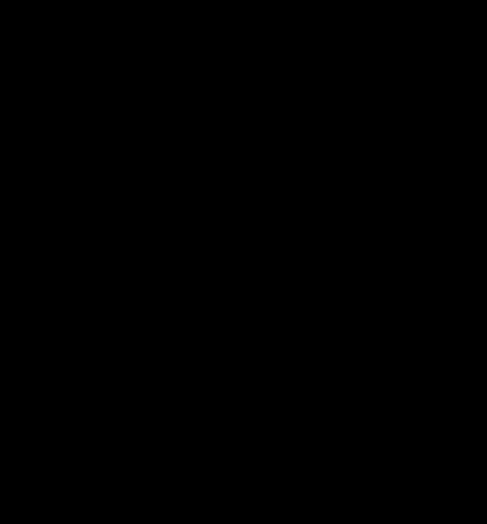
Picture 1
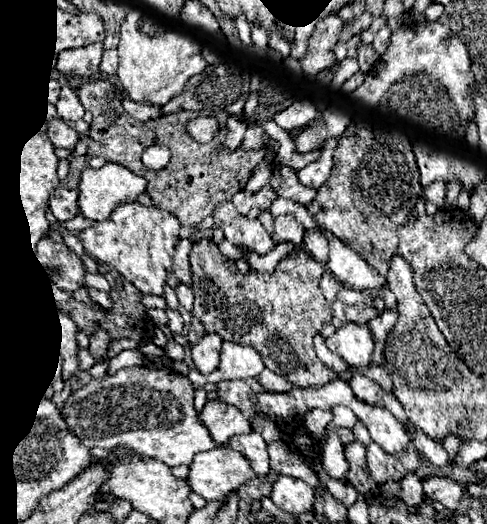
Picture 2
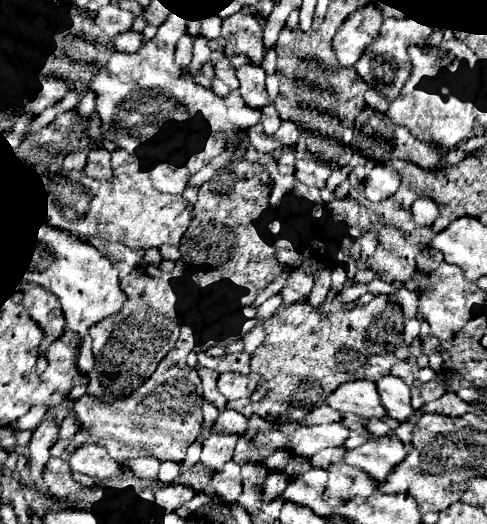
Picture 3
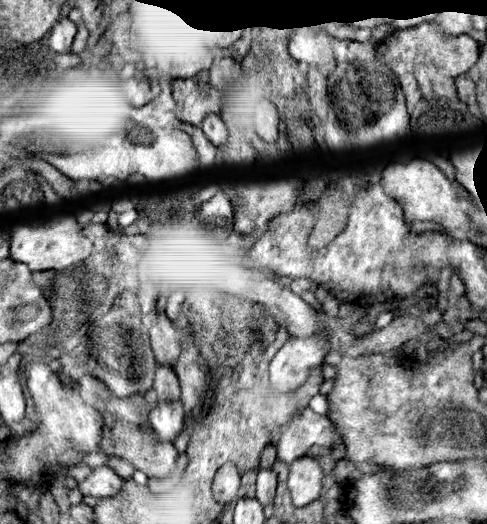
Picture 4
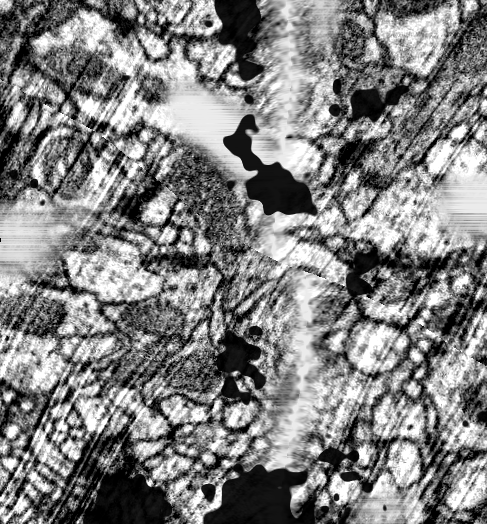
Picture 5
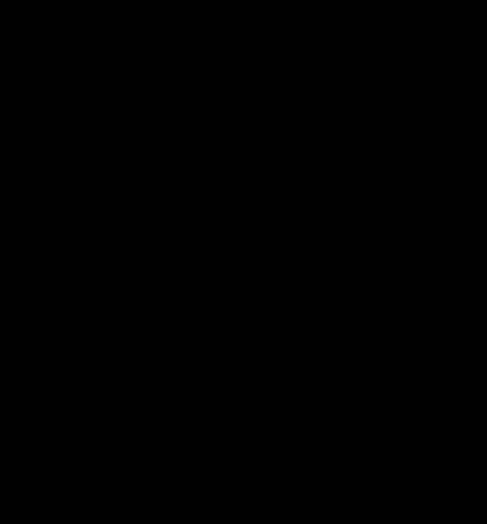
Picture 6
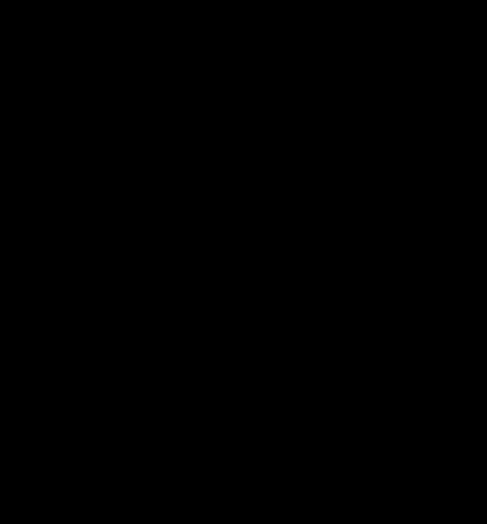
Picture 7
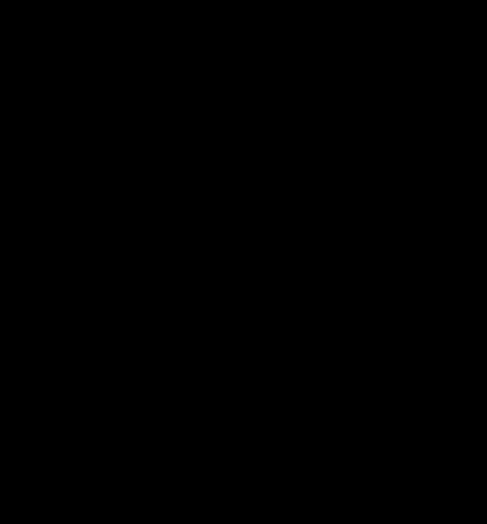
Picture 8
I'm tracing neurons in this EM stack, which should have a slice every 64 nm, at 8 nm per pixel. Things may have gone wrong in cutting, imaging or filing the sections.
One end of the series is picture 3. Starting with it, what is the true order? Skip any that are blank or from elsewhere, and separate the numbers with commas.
3, 2, 5, 4

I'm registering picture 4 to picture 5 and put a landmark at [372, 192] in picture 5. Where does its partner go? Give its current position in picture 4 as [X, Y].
[333, 226]

